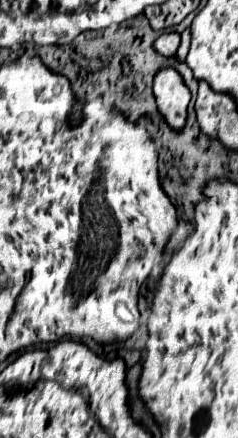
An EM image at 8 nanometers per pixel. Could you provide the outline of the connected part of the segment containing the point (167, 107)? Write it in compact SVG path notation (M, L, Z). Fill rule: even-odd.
M161 67L153 79L153 93L161 115L173 129L183 129L189 105L189 87L175 67Z

